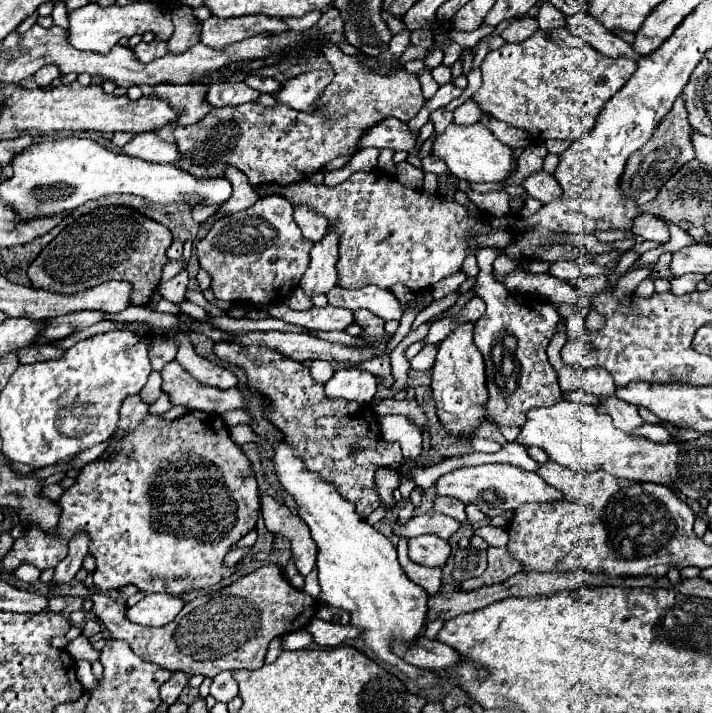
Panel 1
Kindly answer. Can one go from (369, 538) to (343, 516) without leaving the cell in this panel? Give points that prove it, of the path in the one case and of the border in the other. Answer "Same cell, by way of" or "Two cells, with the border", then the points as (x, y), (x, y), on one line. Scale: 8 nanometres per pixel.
Same cell, by way of (354, 532)

